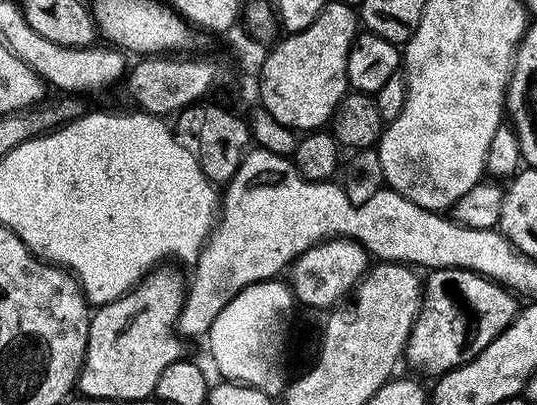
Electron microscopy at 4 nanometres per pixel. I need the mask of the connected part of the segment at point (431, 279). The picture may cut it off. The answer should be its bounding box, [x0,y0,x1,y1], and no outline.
[404,268,518,378]

